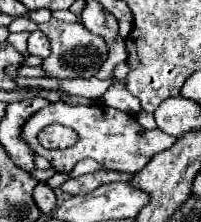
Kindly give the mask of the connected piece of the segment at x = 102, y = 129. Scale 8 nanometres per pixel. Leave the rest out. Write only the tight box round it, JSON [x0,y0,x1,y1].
[21,102,177,174]

